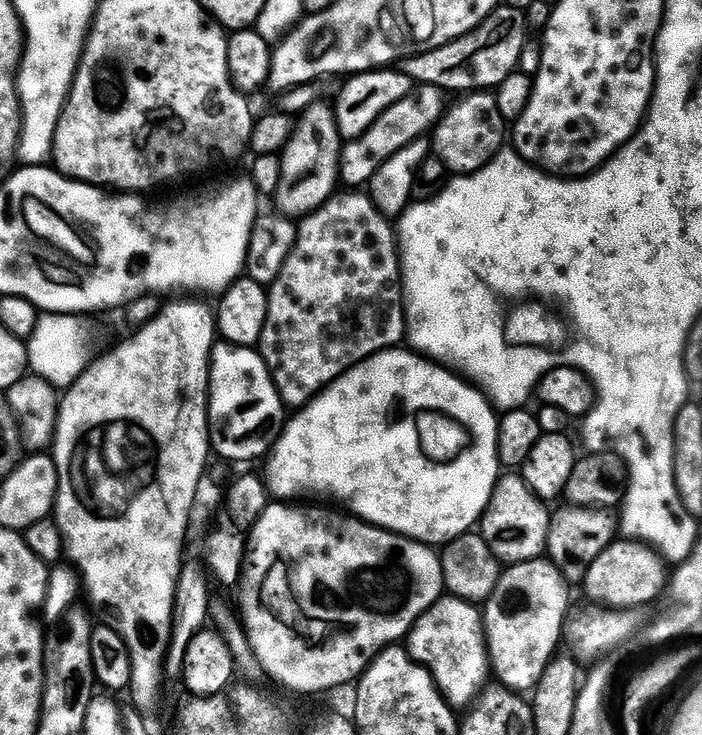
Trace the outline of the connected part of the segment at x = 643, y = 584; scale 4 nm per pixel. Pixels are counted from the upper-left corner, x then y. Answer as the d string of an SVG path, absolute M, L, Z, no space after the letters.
M627 538L617 539L615 542L608 545L607 550L602 554L598 554L596 561L588 567L588 572L584 575L582 587L588 591L589 601L595 602L600 606L607 606L610 608L634 608L639 609L640 604L648 604L660 591L664 588L664 583L669 583L670 576L664 573L666 567L665 561L662 559L660 553L653 547L635 540Z

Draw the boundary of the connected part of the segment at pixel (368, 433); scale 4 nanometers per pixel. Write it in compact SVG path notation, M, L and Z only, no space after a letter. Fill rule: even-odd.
M397 346L386 352L379 352L362 363L353 366L349 372L343 372L340 379L328 385L320 395L304 405L295 413L296 416L283 425L282 431L275 437L274 443L266 457L268 465L264 468L263 483L269 493L277 501L291 501L291 496L329 496L337 500L351 515L367 520L377 528L387 528L390 532L397 532L400 536L407 536L409 540L418 540L421 544L429 546L444 546L448 541L456 540L460 536L467 536L477 527L483 516L486 506L496 489L496 482L502 475L502 465L499 460L499 428L498 412L490 403L483 391L474 387L467 379L461 378L457 373L417 354L415 351L403 352L403 347ZM452 420L456 420L456 432L448 436L452 428ZM444 452L448 460L439 464L435 456Z

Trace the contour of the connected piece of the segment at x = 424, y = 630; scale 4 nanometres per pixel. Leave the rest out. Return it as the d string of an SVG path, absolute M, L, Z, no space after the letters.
M455 598L437 600L433 608L420 615L416 627L407 637L406 651L417 664L428 669L432 680L453 709L461 710L468 703L471 705L489 683L488 642L484 635L482 612L475 603Z

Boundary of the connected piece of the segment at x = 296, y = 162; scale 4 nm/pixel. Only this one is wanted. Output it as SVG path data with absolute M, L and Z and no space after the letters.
M315 102L299 113L287 146L279 153L281 180L274 195L275 211L287 218L303 218L332 199L340 180L342 141L331 103Z

